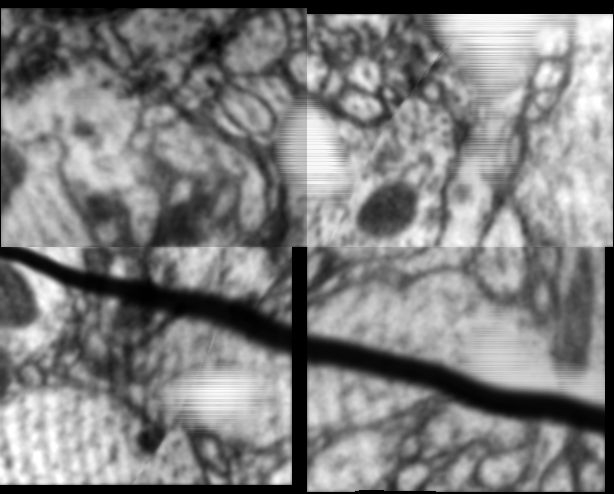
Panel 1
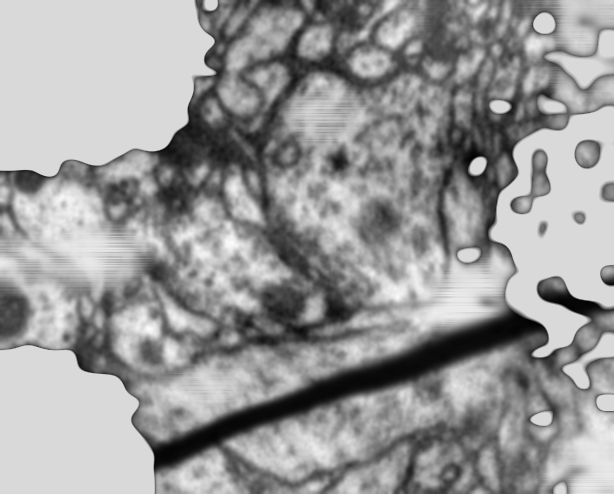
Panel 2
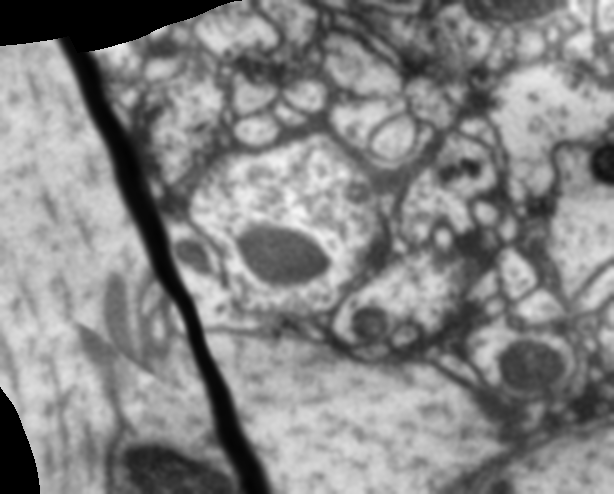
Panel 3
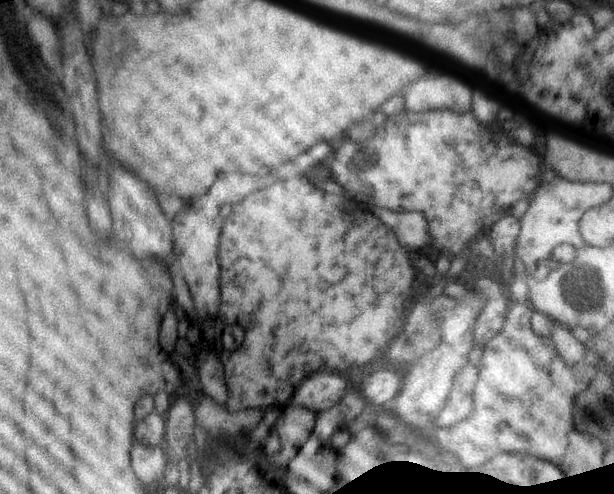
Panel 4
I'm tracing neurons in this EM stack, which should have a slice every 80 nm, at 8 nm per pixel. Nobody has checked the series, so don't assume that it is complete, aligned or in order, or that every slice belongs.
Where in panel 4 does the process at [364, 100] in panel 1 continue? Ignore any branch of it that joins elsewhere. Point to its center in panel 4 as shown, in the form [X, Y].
[320, 391]

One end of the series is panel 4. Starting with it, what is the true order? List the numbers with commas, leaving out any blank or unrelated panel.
4, 2, 1, 3

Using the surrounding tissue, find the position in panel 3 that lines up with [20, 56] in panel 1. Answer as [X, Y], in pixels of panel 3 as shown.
[592, 52]

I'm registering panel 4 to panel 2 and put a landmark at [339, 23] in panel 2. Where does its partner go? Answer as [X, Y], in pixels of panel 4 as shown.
[355, 416]

